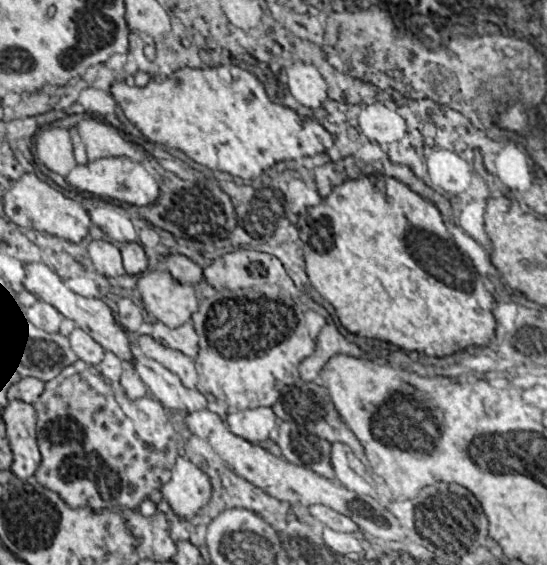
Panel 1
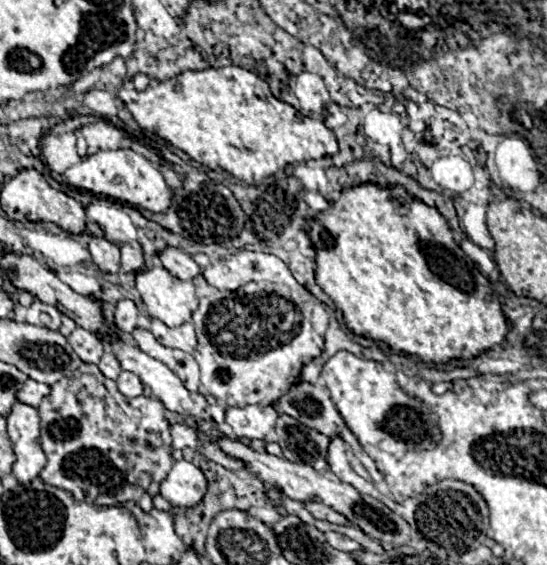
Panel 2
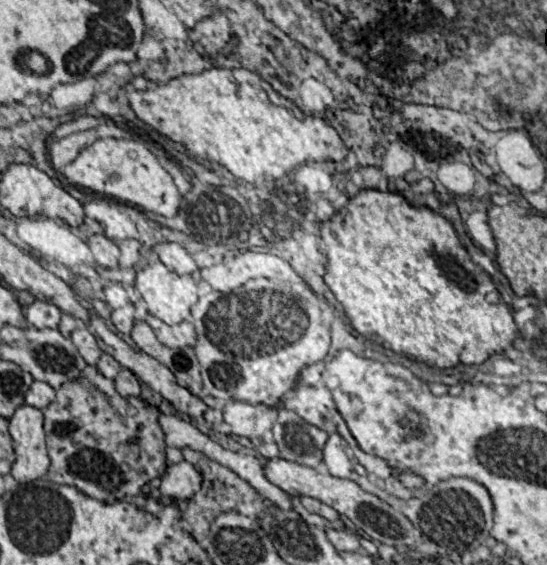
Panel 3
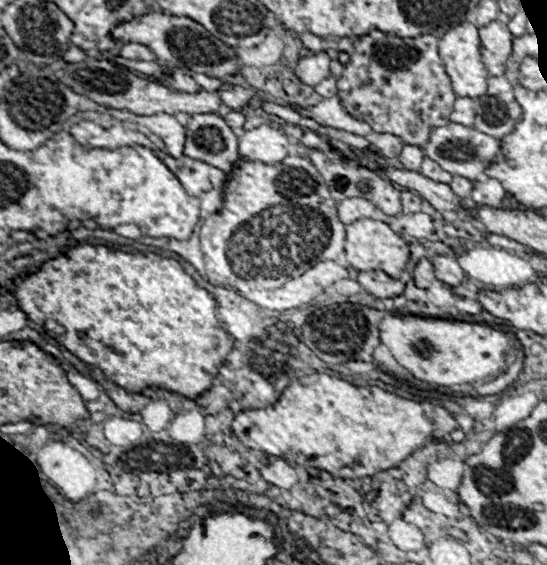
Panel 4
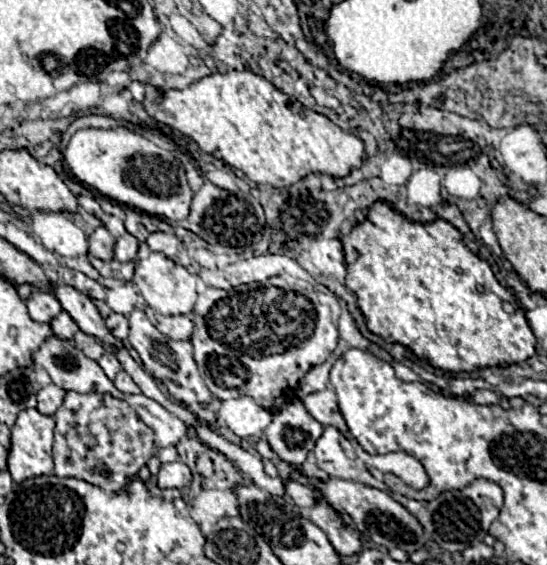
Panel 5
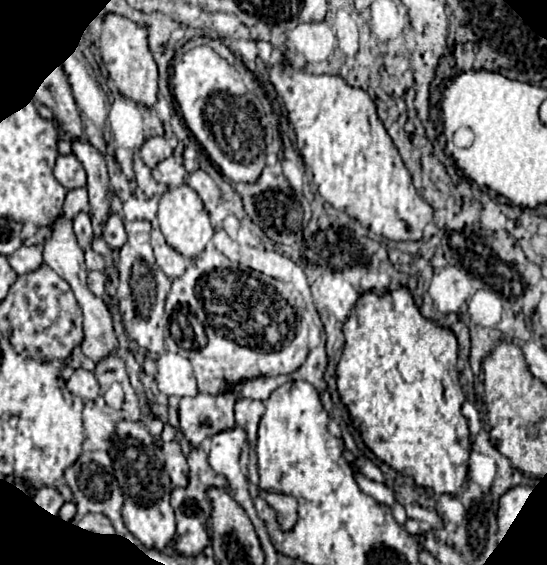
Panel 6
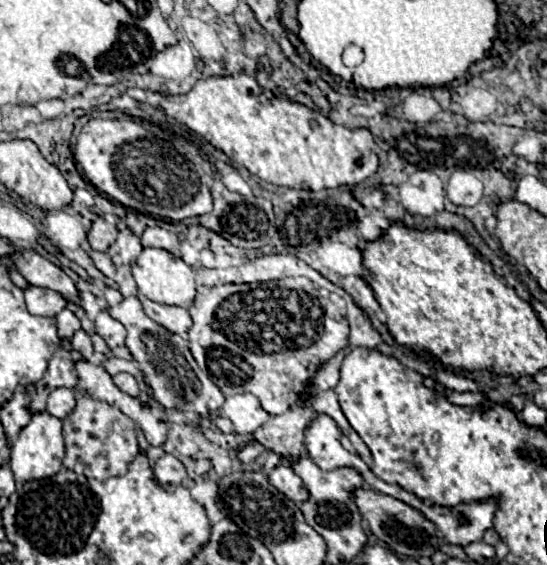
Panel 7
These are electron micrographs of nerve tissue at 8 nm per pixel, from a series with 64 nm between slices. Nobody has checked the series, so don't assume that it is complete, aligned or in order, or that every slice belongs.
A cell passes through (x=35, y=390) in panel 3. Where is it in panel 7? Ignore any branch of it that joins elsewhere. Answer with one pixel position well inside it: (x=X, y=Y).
(x=61, y=402)

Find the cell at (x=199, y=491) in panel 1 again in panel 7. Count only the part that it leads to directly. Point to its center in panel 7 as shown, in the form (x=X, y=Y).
(x=168, y=470)

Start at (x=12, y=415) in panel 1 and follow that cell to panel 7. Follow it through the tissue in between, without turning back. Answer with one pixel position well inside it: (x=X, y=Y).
(x=39, y=453)

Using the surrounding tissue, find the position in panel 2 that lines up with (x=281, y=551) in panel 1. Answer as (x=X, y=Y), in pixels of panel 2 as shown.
(x=281, y=551)

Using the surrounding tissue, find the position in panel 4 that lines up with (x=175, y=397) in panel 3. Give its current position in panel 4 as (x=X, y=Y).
(x=337, y=146)

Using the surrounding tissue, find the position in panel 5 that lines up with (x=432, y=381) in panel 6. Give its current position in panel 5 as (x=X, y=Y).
(x=460, y=276)

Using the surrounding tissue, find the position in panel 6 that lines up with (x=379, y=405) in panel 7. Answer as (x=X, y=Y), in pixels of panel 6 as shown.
(x=293, y=443)

